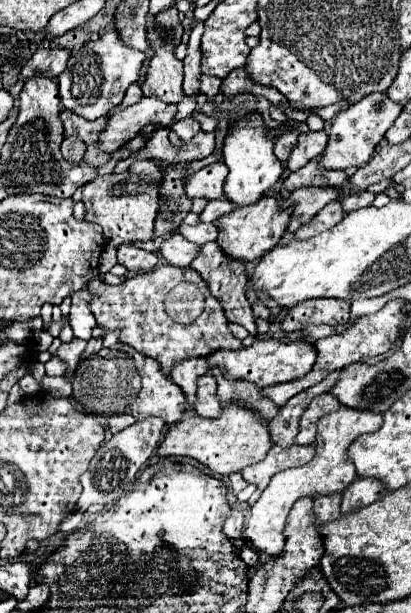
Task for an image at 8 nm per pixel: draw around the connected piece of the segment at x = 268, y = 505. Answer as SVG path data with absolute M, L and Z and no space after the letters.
M340 408L334 414L328 414L326 418L320 418L318 422L318 436L316 436L316 456L312 462L300 468L284 470L282 474L276 474L268 488L262 492L260 500L250 508L250 516L246 522L244 538L252 542L252 546L260 552L264 552L270 558L282 556L284 552L284 526L286 518L300 498L318 498L326 494L344 492L350 482L356 478L356 470L352 462L346 462L346 450L348 446L360 436L368 432L376 432L382 426L382 414L374 414L368 410L350 410Z

